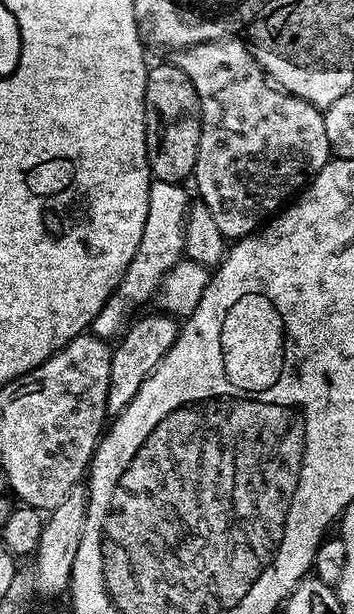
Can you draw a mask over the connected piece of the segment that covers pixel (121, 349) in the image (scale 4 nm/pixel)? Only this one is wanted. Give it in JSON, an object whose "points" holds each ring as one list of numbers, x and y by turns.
{"points":[[164,311,156,312,150,317,138,316,120,334,119,340,116,342,118,345,112,346,111,379,107,387,106,414,116,415,125,410,127,403,131,403,131,399,135,399,139,387,143,387,143,383,149,378,151,371,155,371,155,367,161,362,163,355,167,355,167,351,171,351,171,347,175,343,179,328,178,318]]}

